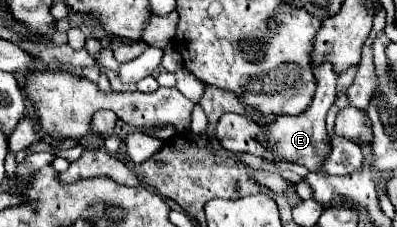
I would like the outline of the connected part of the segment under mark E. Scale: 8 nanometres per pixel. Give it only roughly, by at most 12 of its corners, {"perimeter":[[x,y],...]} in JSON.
{"perimeter":[[330,62],[314,66],[318,88],[300,116],[262,124],[264,148],[322,172],[332,152],[324,120],[336,100]]}

